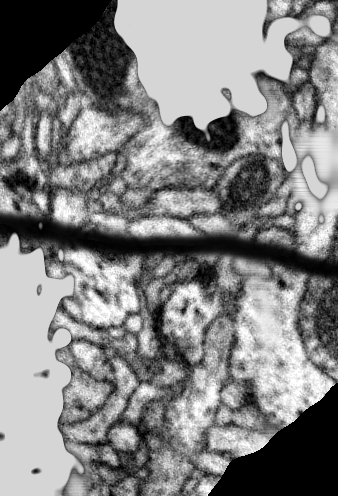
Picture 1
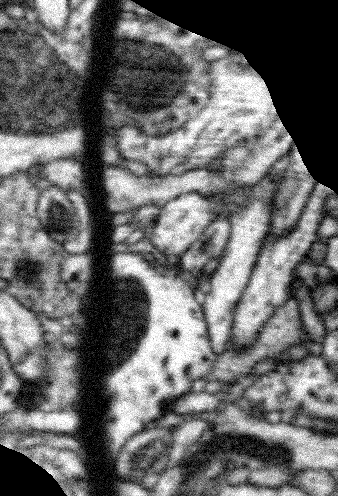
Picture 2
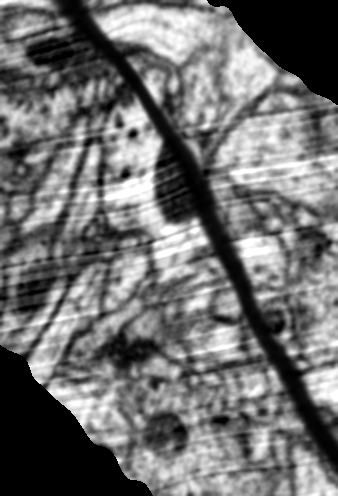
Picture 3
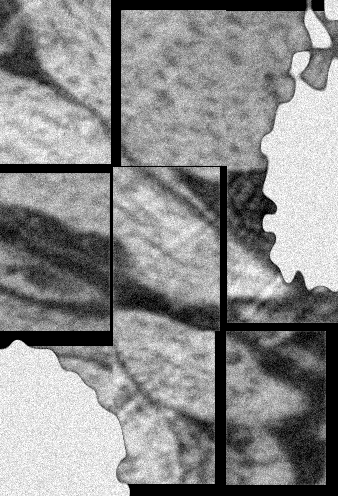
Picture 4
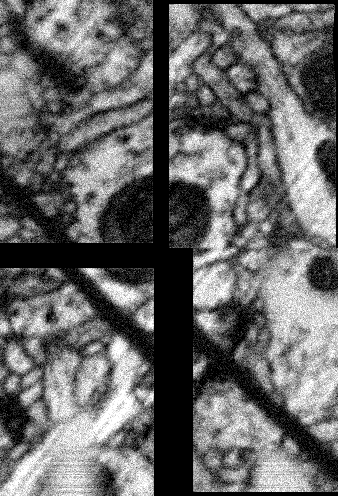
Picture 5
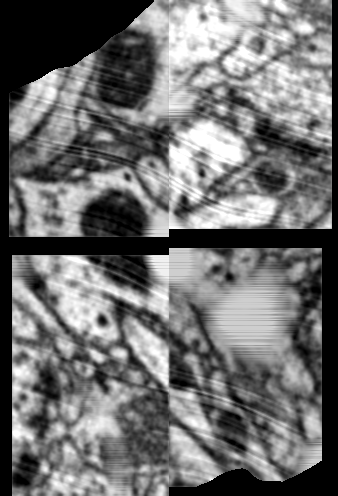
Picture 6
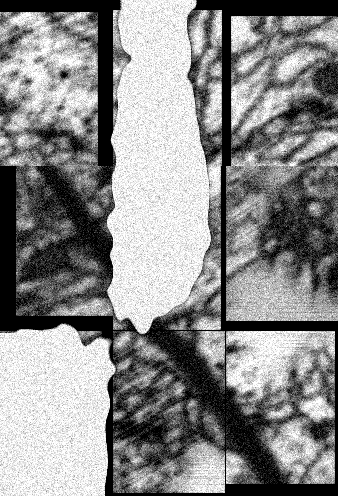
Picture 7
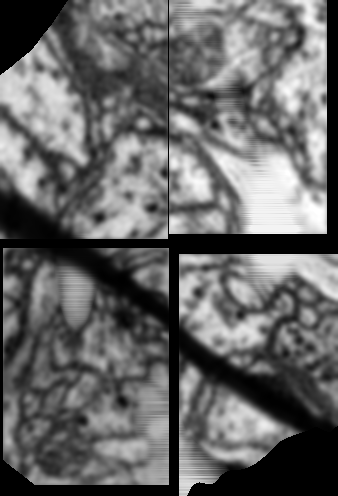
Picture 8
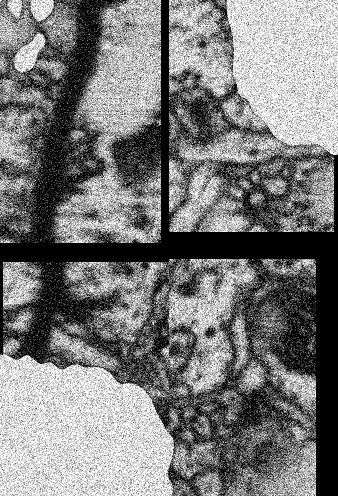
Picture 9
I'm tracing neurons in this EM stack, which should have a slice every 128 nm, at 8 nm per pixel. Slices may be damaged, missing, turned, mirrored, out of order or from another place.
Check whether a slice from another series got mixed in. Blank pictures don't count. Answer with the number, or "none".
4

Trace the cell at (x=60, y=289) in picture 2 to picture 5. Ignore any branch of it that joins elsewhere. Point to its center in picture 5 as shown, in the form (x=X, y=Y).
(x=238, y=404)

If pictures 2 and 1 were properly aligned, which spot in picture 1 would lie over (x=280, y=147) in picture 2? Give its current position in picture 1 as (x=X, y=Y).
(x=254, y=422)

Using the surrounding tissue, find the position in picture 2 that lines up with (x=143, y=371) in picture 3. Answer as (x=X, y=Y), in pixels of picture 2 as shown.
(x=160, y=140)

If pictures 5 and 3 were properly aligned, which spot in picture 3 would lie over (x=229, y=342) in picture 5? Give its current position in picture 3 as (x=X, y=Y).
(x=279, y=237)

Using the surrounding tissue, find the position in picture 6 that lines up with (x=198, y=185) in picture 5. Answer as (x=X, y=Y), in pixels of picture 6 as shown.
(x=77, y=218)

